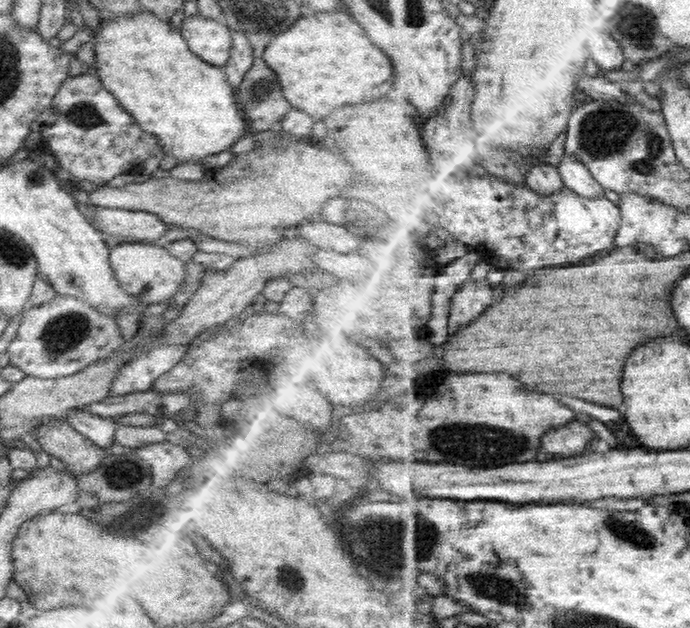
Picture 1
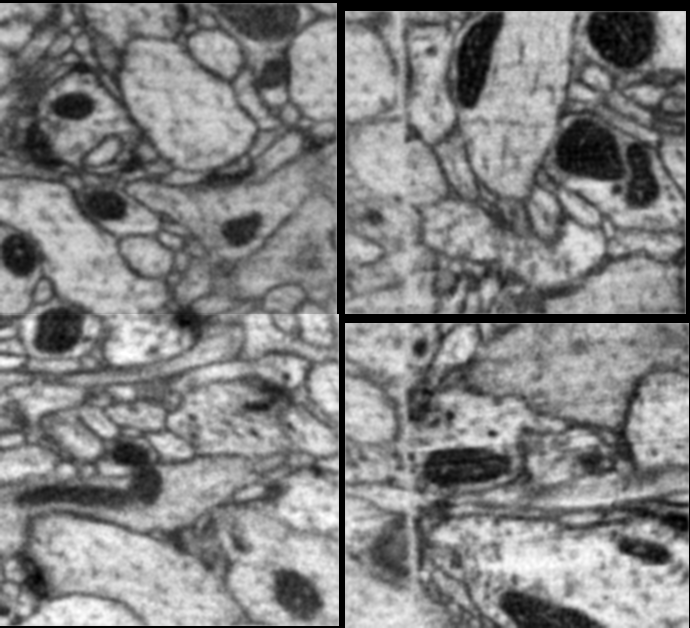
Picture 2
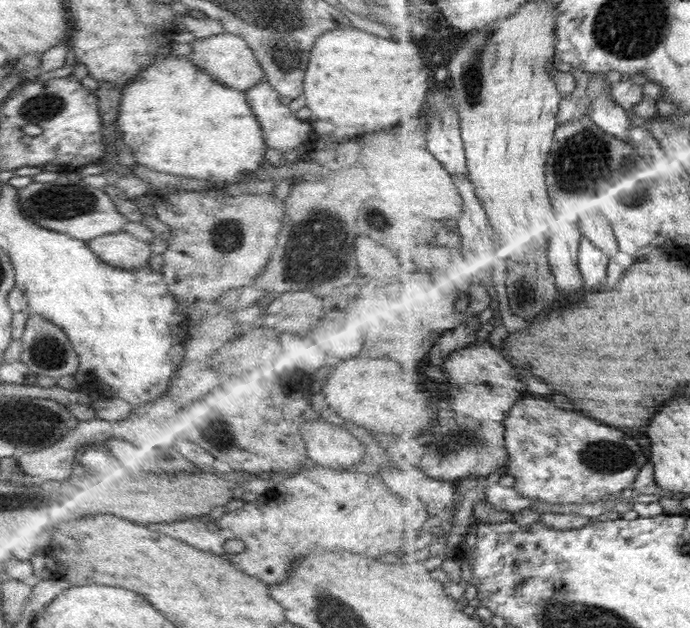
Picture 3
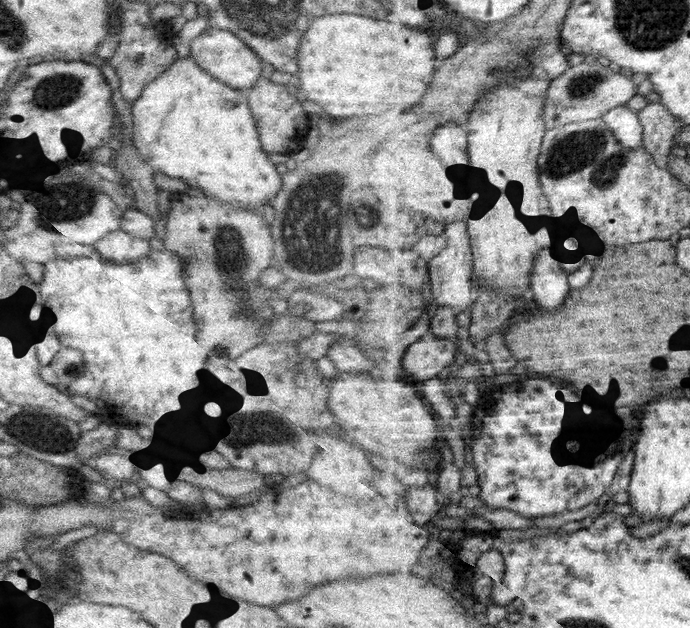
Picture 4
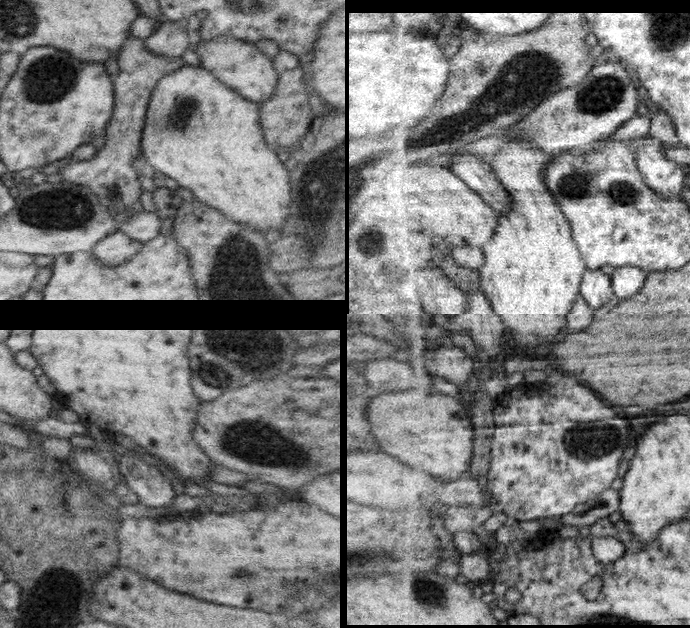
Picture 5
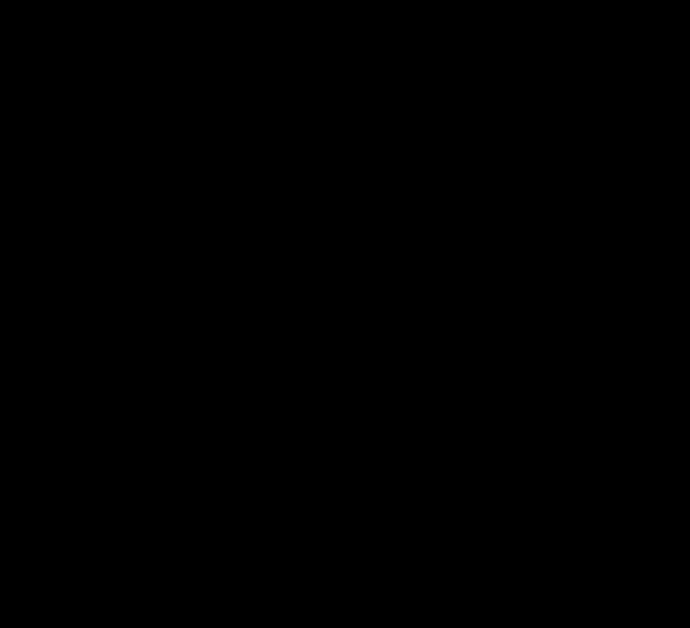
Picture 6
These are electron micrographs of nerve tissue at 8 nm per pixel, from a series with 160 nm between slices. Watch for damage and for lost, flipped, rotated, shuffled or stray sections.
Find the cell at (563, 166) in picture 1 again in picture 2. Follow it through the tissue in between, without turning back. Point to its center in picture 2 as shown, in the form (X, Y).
(585, 213)

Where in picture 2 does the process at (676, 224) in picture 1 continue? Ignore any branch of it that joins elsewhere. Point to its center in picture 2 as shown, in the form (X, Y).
(667, 246)

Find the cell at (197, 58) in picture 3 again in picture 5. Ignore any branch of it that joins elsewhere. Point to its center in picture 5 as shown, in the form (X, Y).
(239, 65)

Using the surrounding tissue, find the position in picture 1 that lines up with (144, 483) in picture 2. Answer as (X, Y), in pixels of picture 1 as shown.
(148, 497)

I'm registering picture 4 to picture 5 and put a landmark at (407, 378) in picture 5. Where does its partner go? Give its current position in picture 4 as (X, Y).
(379, 376)

